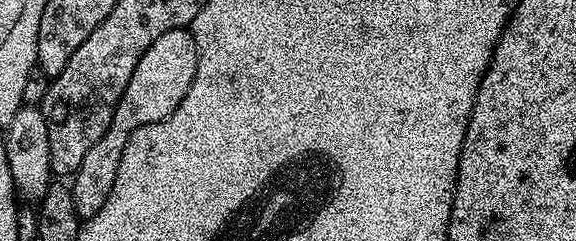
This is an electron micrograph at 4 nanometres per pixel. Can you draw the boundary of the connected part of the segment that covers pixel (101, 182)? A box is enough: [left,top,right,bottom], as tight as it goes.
[70,28,198,220]

